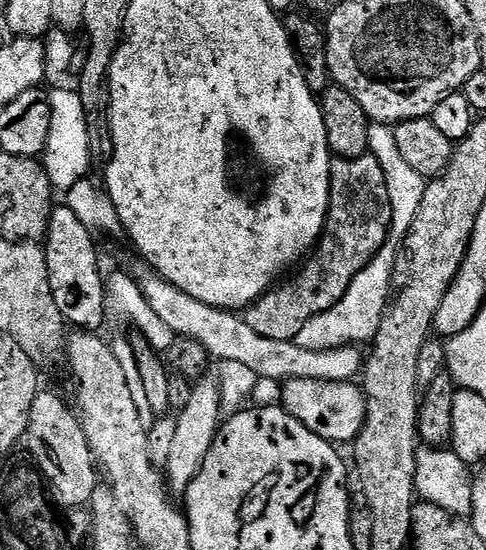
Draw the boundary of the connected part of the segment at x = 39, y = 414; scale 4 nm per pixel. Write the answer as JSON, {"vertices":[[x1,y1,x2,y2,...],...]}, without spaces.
{"vertices":[[48,389,34,397,28,414,30,434,27,436,28,451,35,466,46,480,47,486,56,490,64,505,88,505,98,486,98,468,92,458,92,450,86,441,86,433,71,406,68,407]]}

